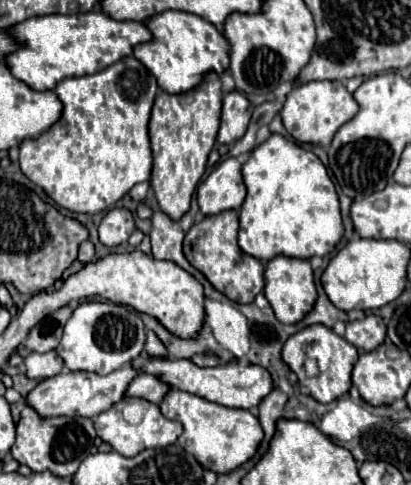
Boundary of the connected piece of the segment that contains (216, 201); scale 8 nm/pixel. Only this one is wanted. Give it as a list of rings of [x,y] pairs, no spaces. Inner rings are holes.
[[[234,157],[222,159],[196,191],[198,207],[204,215],[238,209],[244,203],[246,187],[240,173],[242,165]]]

